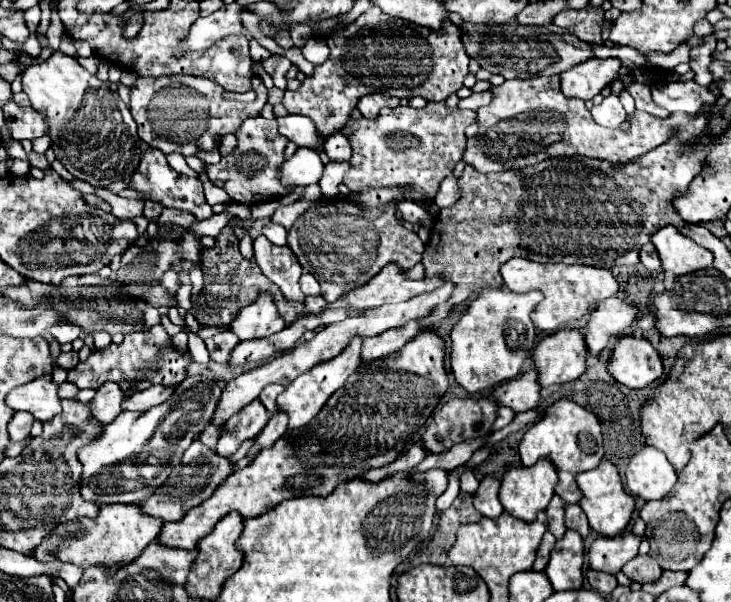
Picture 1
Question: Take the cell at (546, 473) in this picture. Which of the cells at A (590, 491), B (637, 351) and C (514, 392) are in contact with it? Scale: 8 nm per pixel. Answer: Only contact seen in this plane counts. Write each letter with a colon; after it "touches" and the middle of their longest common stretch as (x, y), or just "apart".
A: apart
B: apart
C: apart

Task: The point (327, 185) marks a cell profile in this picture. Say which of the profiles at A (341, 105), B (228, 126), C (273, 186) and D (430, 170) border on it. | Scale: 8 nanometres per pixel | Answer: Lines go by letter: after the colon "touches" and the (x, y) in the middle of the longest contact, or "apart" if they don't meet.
A: apart
B: apart
C: apart
D: touches (345, 172)

